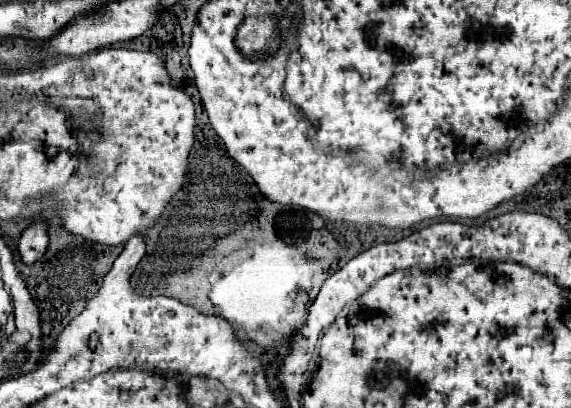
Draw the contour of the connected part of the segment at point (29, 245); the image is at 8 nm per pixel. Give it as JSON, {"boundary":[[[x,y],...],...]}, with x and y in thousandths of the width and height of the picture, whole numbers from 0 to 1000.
{"boundary":[[[60,547],[53,551],[32,596],[32,620],[42,650],[63,645],[84,605],[84,571],[81,571],[81,547]]]}

